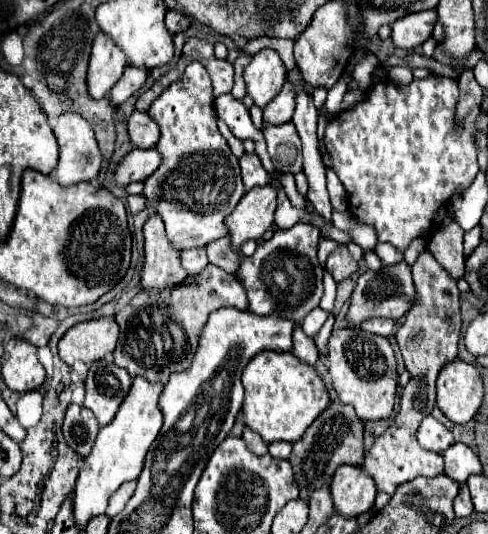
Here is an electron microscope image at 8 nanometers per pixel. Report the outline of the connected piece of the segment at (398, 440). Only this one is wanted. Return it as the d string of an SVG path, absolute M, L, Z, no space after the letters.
M425 249L415 265L411 267L413 281L417 289L417 299L409 309L405 323L397 331L397 345L405 359L405 367L411 373L409 385L403 389L401 409L393 425L375 439L371 449L365 453L365 461L361 469L373 477L377 491L385 491L393 495L401 483L413 481L419 475L439 475L443 473L441 455L435 451L423 449L417 439L417 427L423 417L427 417L435 405L435 383L439 371L457 359L457 345L459 345L459 331L461 331L461 311L459 311L459 289L453 277L437 263L433 253Z

